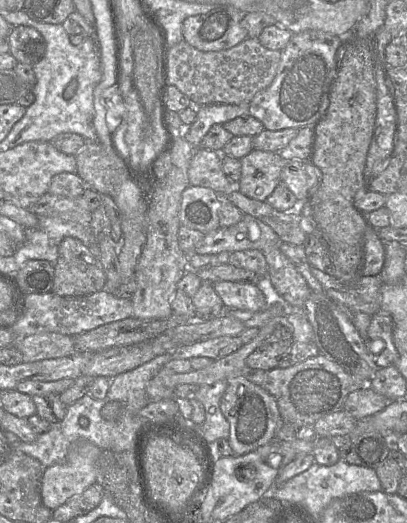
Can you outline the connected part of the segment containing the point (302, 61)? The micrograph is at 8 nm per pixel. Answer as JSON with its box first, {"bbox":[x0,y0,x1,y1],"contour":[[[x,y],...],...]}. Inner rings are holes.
{"bbox":[249,30,344,131],"contour":[[[317,30],[293,34],[281,51],[273,82],[249,102],[249,114],[272,131],[305,126],[314,128],[330,102],[330,89],[337,73],[337,51],[344,49],[344,40],[340,37]]]}

